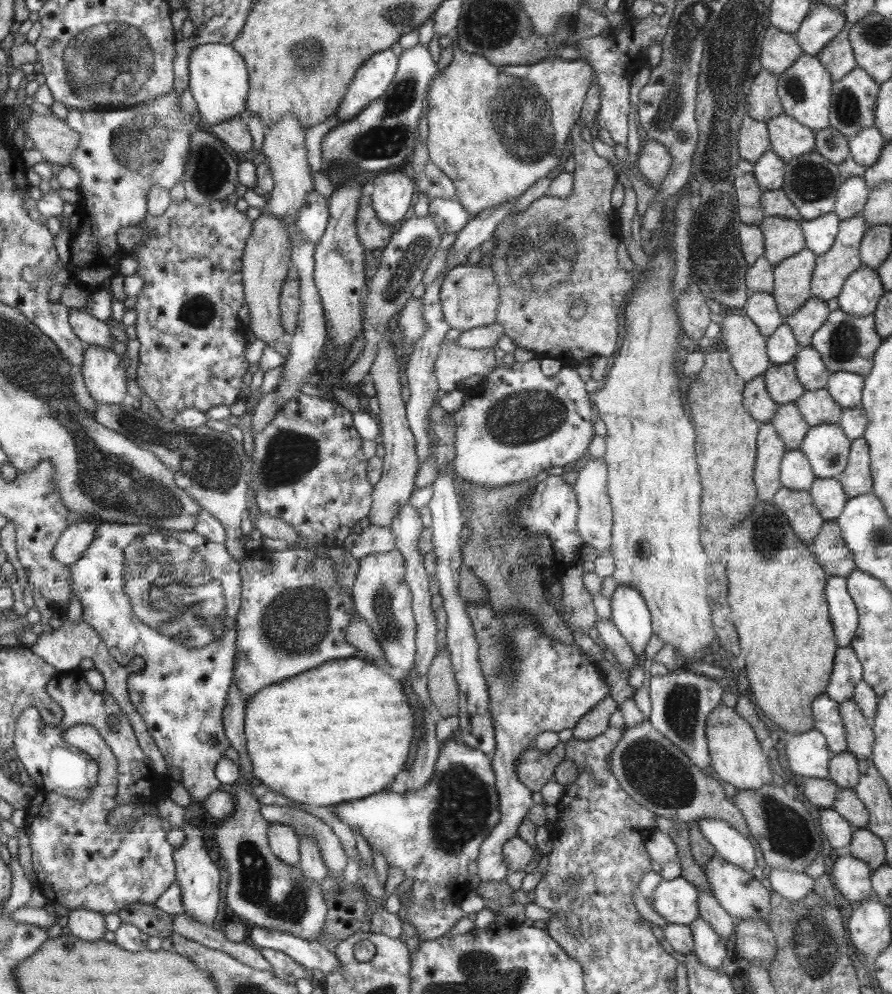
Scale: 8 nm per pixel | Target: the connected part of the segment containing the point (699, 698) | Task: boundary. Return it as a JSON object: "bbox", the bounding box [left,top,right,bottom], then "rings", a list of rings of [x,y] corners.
{"bbox":[649,668,724,775],"rings":[[[686,668],[651,679],[649,724],[689,756],[705,775],[710,775],[707,768],[711,761],[705,728],[710,713],[720,706],[723,692],[724,687],[718,681]]]}

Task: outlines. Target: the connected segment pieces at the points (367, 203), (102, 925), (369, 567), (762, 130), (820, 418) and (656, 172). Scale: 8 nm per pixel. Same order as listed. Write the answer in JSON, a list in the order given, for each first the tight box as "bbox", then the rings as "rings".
[{"bbox":[357,190,396,252],"rings":[[[365,190],[361,196],[360,211],[357,216],[357,236],[366,249],[379,252],[392,239],[396,227],[384,224],[376,214],[372,199]]]},{"bbox":[66,910,108,941],"rings":[[[78,910],[71,912],[66,921],[73,935],[84,941],[105,940],[108,932],[106,916],[100,912],[90,910]]]},{"bbox":[352,549,417,671],"rings":[[[398,549],[373,553],[359,559],[352,599],[355,609],[368,621],[391,666],[406,671],[416,666],[417,623],[413,615],[413,593],[406,581],[405,557]]]},{"bbox":[739,115,770,165],"rings":[[[748,115],[743,118],[739,130],[739,155],[742,159],[751,162],[752,165],[756,164],[770,148],[769,128],[766,128],[766,125],[764,121],[756,122]]]},{"bbox":[794,387,843,427],"rings":[[[827,387],[820,390],[805,391],[805,394],[794,403],[811,427],[824,423],[838,425],[841,422],[843,409],[833,399],[833,396],[830,396]]]},{"bbox":[636,139,673,187],"rings":[[[652,139],[643,140],[636,159],[638,159],[638,170],[642,172],[645,182],[655,187],[666,178],[673,164],[669,149],[660,141]]]}]

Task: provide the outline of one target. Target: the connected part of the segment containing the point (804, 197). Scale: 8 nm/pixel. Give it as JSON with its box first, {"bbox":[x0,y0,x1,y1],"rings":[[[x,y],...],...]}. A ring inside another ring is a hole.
{"bbox":[781,150,842,221],"rings":[[[815,150],[786,163],[785,182],[781,189],[788,194],[789,199],[798,207],[803,220],[809,221],[832,213],[841,184],[842,178],[840,178],[838,166],[833,161],[826,160],[826,157]]]}

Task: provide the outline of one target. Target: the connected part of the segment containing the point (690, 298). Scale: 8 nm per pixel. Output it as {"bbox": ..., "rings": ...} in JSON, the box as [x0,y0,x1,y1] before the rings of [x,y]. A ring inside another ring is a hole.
{"bbox":[677,280,711,340],"rings":[[[692,280],[686,292],[678,293],[677,309],[682,317],[682,328],[690,340],[700,340],[710,326],[711,311],[706,299]]]}

